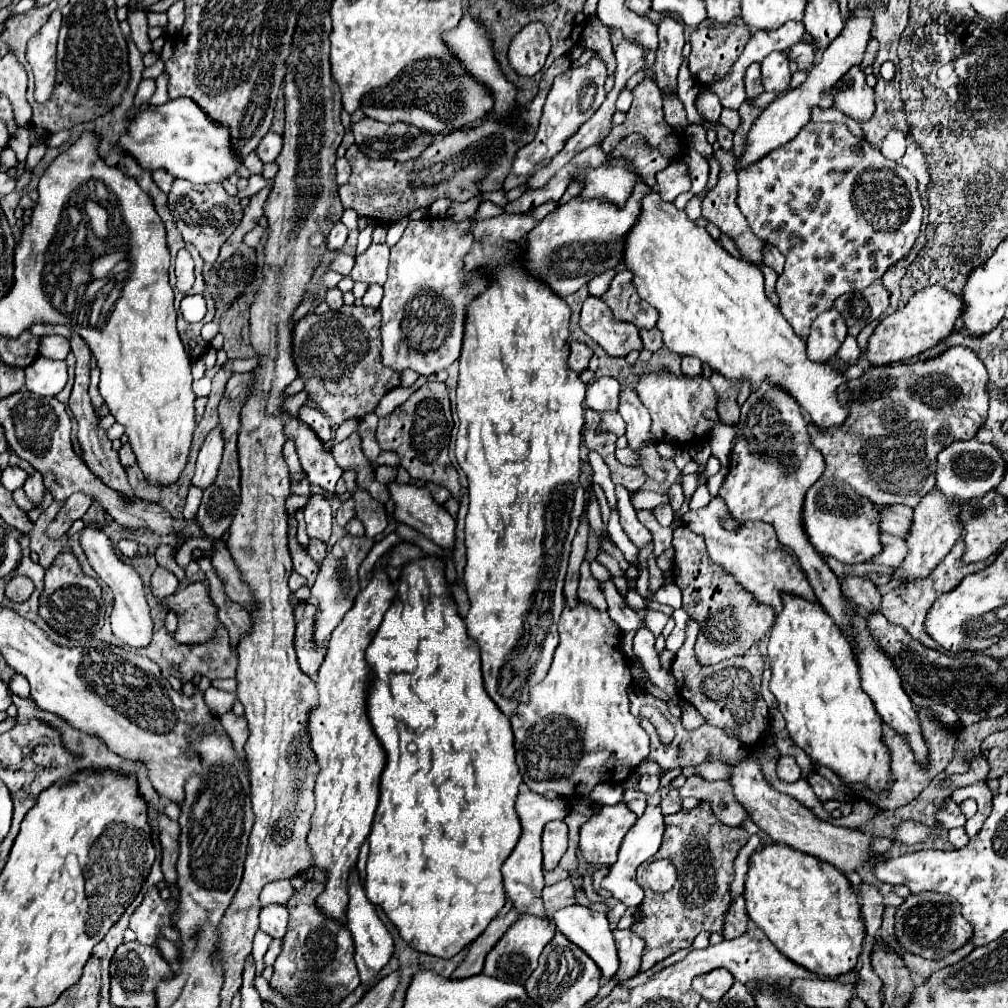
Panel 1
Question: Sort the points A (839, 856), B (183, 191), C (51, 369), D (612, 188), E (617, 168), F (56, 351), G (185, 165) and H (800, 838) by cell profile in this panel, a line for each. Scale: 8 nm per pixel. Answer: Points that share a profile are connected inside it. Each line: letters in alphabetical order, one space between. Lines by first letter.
A H
B
C
D E
F
G

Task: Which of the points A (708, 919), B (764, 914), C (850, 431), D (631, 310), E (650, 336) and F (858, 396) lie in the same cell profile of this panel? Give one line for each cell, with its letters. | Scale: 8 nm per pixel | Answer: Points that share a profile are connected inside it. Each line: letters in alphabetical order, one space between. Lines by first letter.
A
B
C F
D
E

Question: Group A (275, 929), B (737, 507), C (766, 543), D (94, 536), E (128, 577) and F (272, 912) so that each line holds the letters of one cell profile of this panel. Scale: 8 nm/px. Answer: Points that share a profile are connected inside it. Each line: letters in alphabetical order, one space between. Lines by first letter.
A F
B
C
D E

